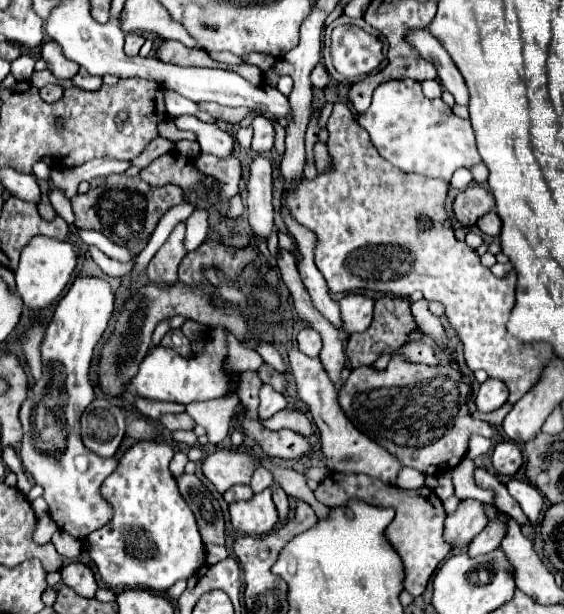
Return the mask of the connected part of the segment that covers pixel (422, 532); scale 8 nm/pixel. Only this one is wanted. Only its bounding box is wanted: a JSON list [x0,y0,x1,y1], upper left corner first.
[314,473,450,597]

